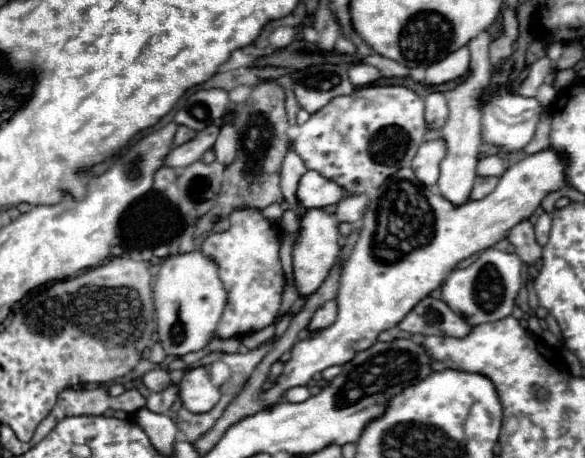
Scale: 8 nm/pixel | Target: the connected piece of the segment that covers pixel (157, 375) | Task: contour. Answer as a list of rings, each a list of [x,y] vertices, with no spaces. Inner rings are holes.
[[[154,368],[154,370],[150,370],[150,372],[146,372],[146,374],[142,376],[142,384],[144,384],[150,392],[162,392],[164,386],[170,384],[170,376],[168,376],[168,372],[162,370],[162,368]]]

